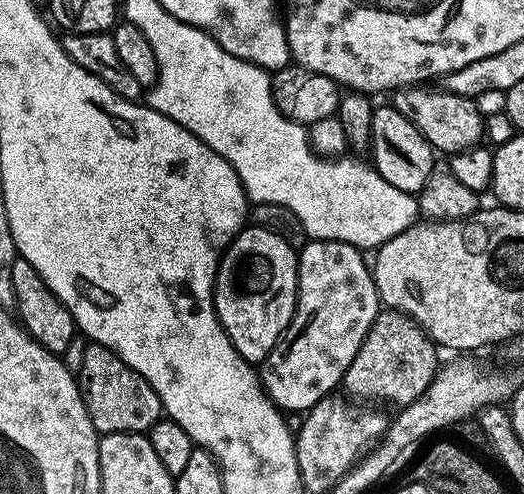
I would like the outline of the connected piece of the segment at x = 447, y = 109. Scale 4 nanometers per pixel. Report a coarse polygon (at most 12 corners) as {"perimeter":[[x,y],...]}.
{"perimeter":[[433,87],[392,94],[438,154],[486,140],[476,100]]}

